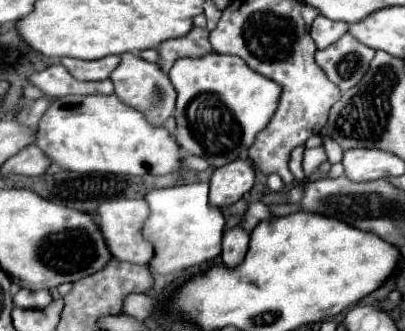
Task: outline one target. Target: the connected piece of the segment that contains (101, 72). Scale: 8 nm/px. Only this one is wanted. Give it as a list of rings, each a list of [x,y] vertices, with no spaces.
[[[106,56],[100,60],[78,60],[78,58],[62,58],[60,64],[78,78],[78,80],[104,80],[118,66],[118,56]]]

